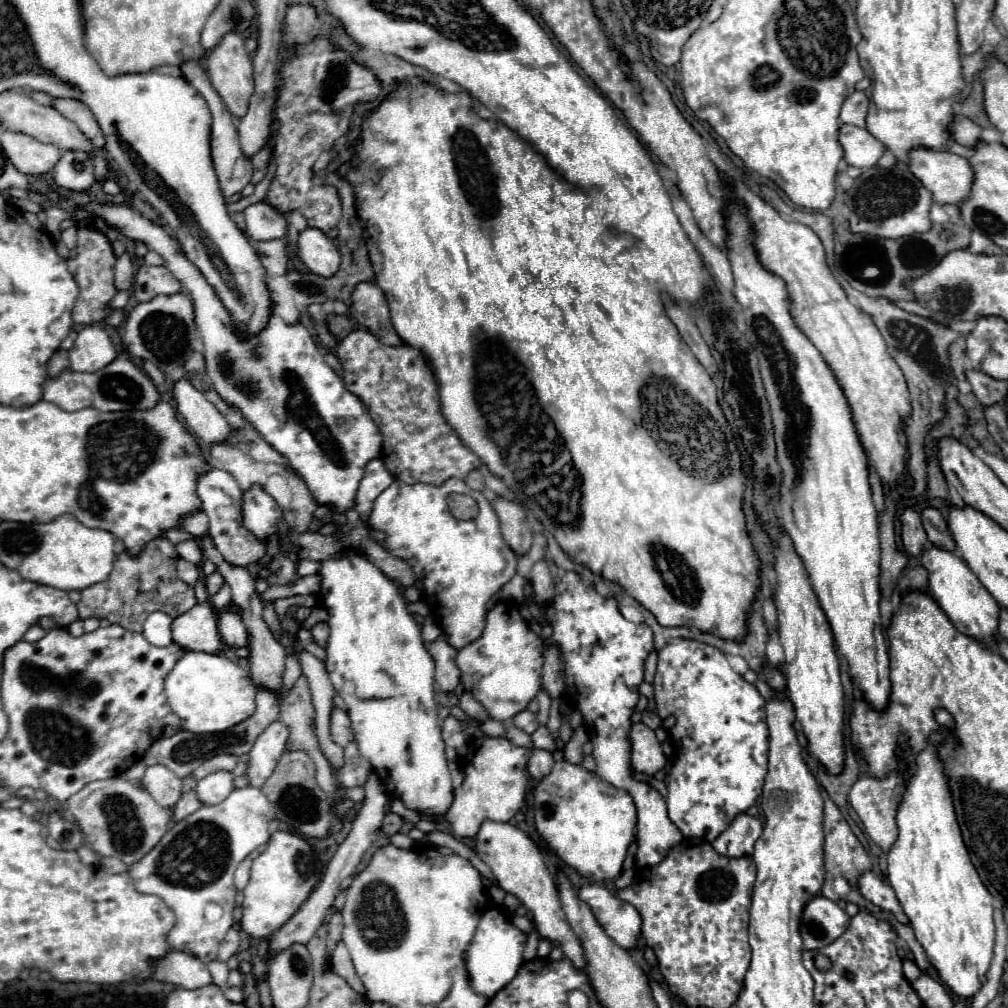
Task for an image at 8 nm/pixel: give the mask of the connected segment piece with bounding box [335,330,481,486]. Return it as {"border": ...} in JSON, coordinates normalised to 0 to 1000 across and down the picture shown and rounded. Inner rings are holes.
{"border":[[[350,327],[344,335],[336,339],[332,345],[332,351],[338,359],[340,365],[340,379],[344,387],[348,387],[352,393],[360,397],[364,403],[366,411],[370,413],[370,419],[376,423],[380,431],[380,458],[388,466],[388,470],[402,478],[402,480],[430,480],[438,482],[445,474],[461,474],[467,466],[471,466],[477,456],[473,450],[469,450],[447,427],[443,417],[438,411],[438,399],[436,399],[436,389],[434,389],[434,379],[430,375],[430,369],[420,355],[420,349],[398,341],[398,343],[384,343],[376,339],[368,329],[364,327]]]}

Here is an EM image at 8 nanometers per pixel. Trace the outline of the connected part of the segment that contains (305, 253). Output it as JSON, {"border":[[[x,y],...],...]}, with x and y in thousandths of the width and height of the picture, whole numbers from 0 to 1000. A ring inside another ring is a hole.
{"border":[[[305,226],[299,230],[297,256],[311,272],[316,272],[320,276],[330,274],[338,262],[338,254],[332,242],[318,228],[313,226]]]}

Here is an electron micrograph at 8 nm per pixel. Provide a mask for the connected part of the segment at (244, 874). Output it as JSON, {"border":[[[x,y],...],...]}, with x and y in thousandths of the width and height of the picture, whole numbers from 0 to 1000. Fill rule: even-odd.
{"border":[[[243,851],[237,857],[235,865],[233,865],[233,881],[235,883],[241,883],[245,879],[245,875],[247,875],[247,863],[249,863],[249,851]]]}

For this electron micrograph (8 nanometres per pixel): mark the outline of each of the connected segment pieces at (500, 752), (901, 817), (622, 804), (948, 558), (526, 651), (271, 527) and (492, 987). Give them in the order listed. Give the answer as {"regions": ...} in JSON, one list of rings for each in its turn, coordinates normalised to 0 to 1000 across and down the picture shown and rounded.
{"regions":[[[[475,732],[475,742],[461,760],[461,774],[455,782],[449,784],[449,796],[441,806],[441,813],[449,821],[453,831],[469,831],[475,825],[475,819],[481,813],[505,815],[519,800],[521,782],[523,782],[523,754],[527,742],[517,742],[507,738],[503,732]]],[[[930,704],[928,712],[936,724],[924,730],[924,738],[908,754],[910,766],[890,806],[892,831],[880,849],[880,871],[932,972],[951,990],[961,992],[979,974],[977,966],[985,950],[985,891],[955,837],[939,770],[928,750],[928,738],[938,732],[945,712],[938,704]]],[[[551,744],[551,760],[531,782],[531,819],[537,831],[551,843],[551,847],[576,869],[584,873],[610,873],[618,863],[618,853],[624,837],[630,831],[632,802],[628,792],[604,776],[598,776],[590,766],[578,764],[574,758],[559,754],[557,744]]],[[[928,540],[916,546],[914,562],[922,567],[922,587],[926,589],[934,605],[941,611],[941,615],[947,619],[947,623],[959,631],[973,635],[981,643],[987,643],[985,629],[989,627],[989,619],[991,619],[991,599],[977,585],[977,581],[963,567],[963,563],[949,550],[936,546]]],[[[495,597],[491,603],[485,605],[483,609],[483,619],[481,625],[477,629],[477,633],[473,633],[471,637],[463,639],[461,643],[455,645],[453,649],[453,661],[457,665],[457,677],[459,683],[463,687],[467,687],[485,706],[487,712],[491,714],[507,714],[513,706],[521,704],[523,698],[533,690],[533,687],[537,685],[537,661],[539,661],[539,635],[535,633],[535,629],[531,629],[523,617],[517,613],[515,605]]],[[[251,482],[245,488],[241,488],[241,520],[257,536],[263,536],[267,530],[275,526],[277,514],[279,504],[259,482]]],[[[487,901],[479,907],[473,925],[463,940],[461,954],[463,954],[463,964],[465,964],[465,974],[473,986],[479,986],[483,990],[489,990],[507,970],[511,970],[515,958],[519,956],[519,938],[521,938],[521,927],[509,919],[507,911],[495,903]]]]}

